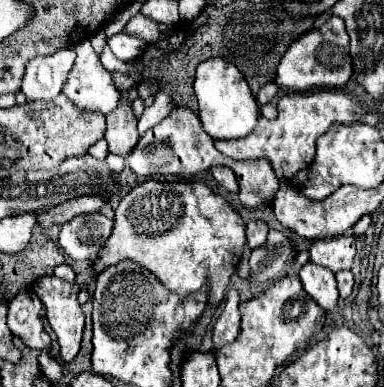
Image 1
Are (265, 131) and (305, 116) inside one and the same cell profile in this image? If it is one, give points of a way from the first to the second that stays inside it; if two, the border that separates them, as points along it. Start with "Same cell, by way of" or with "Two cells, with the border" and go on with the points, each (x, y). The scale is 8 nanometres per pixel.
Same cell, by way of (284, 121)

